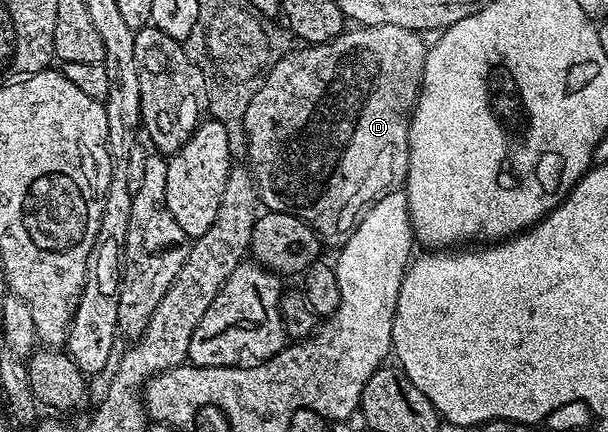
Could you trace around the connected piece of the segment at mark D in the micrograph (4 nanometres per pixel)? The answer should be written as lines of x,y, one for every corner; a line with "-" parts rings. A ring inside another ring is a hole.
361,25
350,29
343,30
328,43
316,43
313,45
303,46
303,51
294,51
291,55
283,54
278,63
275,63
265,82
257,93
252,97
251,104
247,107
247,113
244,120
246,127
246,151
250,154
249,170
254,176
254,184
258,186
258,198
261,206
266,211
279,211
295,215
300,221
307,223
313,231
320,236
321,242
326,243
330,249
341,249
346,244
344,241
338,241
342,233
346,231
351,234
354,230
352,221
359,221
358,218
352,217
358,205
356,203
356,193
368,173
368,169
374,165
376,157
380,151
386,149
386,180
393,184
396,179
396,172
405,173
408,169
410,160
410,116
414,114
414,107
418,103
418,92
422,85
422,74
426,64
426,53
428,43
425,43
423,36
417,31
400,29
400,25
384,25
383,27
364,27

